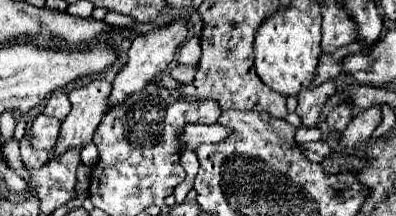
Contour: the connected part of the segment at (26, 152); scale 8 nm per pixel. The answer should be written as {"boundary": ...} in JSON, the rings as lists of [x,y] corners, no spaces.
{"boundary":[[[25,136],[21,140],[21,158],[23,158],[23,164],[27,164],[29,170],[35,170],[35,168],[41,168],[43,164],[47,164],[49,154],[47,152],[35,152],[31,148],[31,144],[27,144],[27,136]]]}

